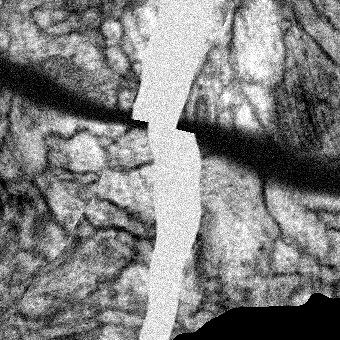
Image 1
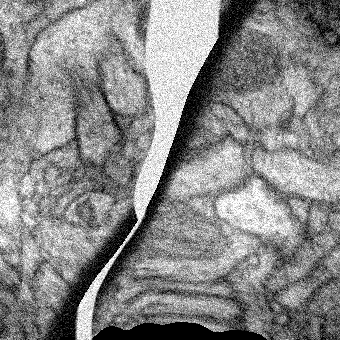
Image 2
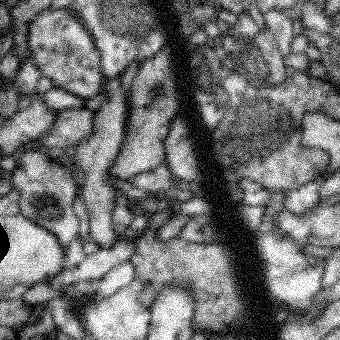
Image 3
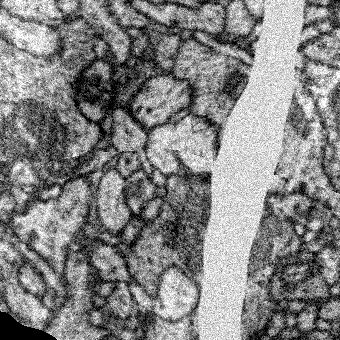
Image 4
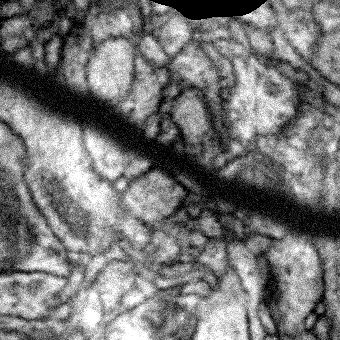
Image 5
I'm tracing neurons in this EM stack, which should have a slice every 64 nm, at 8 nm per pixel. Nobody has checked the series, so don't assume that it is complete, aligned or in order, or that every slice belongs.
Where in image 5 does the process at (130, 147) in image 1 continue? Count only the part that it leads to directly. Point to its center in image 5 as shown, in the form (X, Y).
(159, 196)

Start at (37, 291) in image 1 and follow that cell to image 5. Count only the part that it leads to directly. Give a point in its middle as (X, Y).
(30, 293)

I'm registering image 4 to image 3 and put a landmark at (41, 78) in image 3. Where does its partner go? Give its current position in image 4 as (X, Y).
(333, 21)

